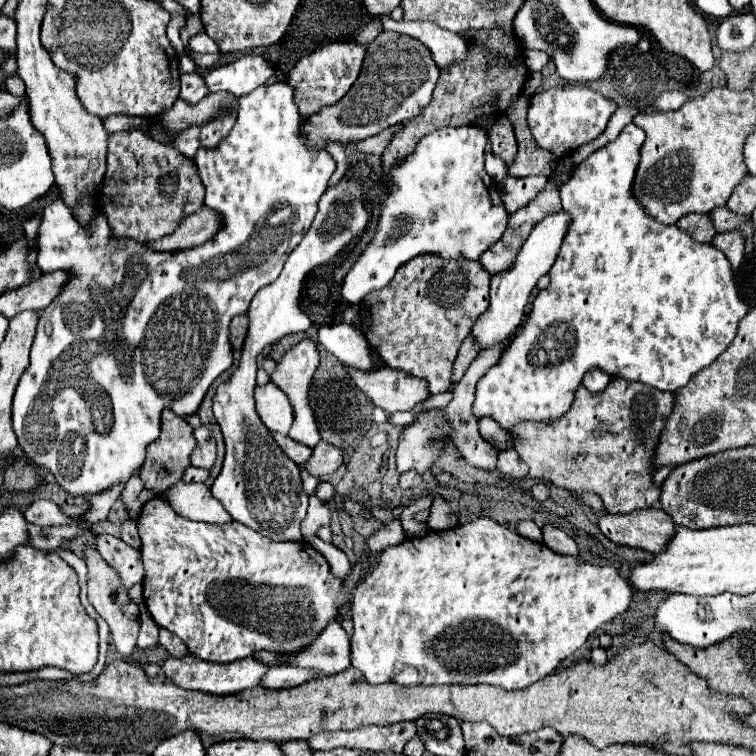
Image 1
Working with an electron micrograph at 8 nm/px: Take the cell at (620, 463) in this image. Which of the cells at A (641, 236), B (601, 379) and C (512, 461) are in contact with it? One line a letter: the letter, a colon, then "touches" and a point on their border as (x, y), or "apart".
A: touches (547, 423)
B: touches (600, 392)
C: touches (522, 459)

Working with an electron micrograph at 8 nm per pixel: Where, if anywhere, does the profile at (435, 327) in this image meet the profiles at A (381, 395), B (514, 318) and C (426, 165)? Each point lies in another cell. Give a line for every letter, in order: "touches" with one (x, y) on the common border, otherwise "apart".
A: touches (412, 375)
B: touches (485, 309)
C: touches (408, 261)

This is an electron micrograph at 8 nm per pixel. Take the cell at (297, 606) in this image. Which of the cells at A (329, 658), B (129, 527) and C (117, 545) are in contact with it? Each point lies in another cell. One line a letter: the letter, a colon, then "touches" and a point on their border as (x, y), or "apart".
A: touches (299, 651)
B: touches (139, 536)
C: touches (143, 567)

